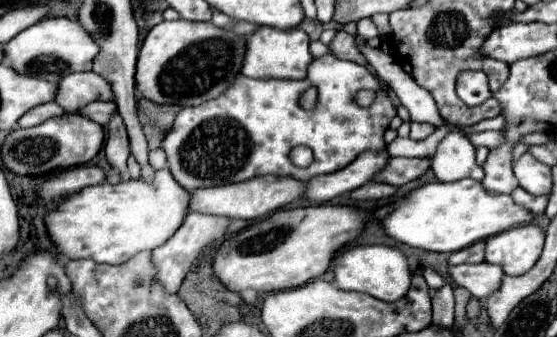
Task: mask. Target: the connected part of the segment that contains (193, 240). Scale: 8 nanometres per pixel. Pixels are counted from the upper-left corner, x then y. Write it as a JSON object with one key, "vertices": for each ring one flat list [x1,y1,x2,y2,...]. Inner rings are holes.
{"vertices":[[187,213,185,221,181,223,181,227,169,237,169,241,165,241,163,245,155,247,151,251,151,263,155,267,155,277,159,279,159,283,163,285,165,293,175,293,183,281,183,277,187,275,187,271,191,269,193,259,199,257,201,249,213,241,217,241,219,237,223,237,225,229,229,225,229,219,223,217,215,217,215,215,199,215,199,213]]}

